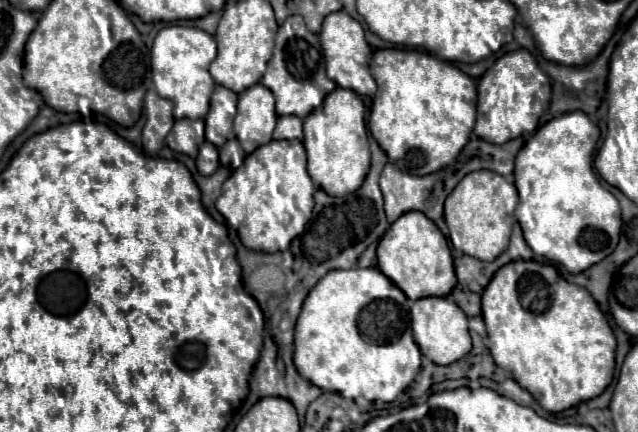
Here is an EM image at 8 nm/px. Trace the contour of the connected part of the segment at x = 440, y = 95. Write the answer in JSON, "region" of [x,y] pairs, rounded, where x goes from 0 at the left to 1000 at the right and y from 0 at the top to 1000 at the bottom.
{"region":[[[589,116],[580,139],[592,194],[580,259],[580,310],[636,403],[674,403],[715,370],[746,273],[746,190],[715,153],[655,116]]]}

